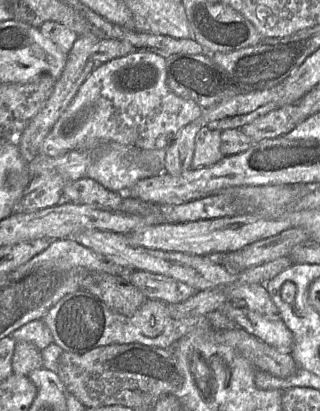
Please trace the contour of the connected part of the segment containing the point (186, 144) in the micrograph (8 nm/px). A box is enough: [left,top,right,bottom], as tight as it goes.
[164,121,202,175]

